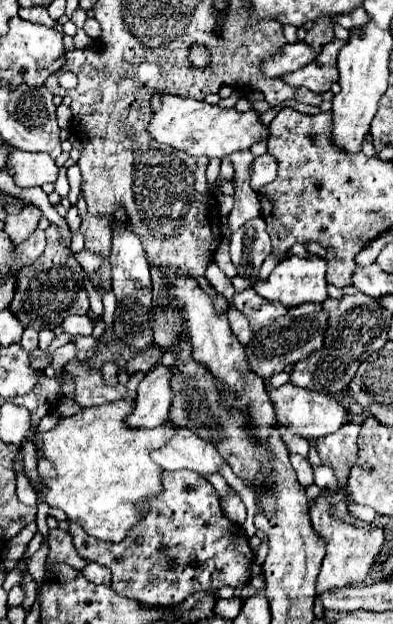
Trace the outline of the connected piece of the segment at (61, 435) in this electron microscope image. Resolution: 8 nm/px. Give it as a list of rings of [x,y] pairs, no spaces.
[[[119,399],[97,407],[83,407],[73,417],[59,419],[51,431],[33,437],[41,457],[51,461],[57,473],[51,481],[29,479],[37,497],[49,507],[65,511],[67,519],[83,527],[89,535],[109,543],[121,543],[127,531],[141,519],[137,513],[139,499],[157,497],[157,491],[161,491],[161,467],[151,461],[149,453],[165,445],[177,429],[171,421],[157,429],[129,429],[125,417],[131,405]]]

